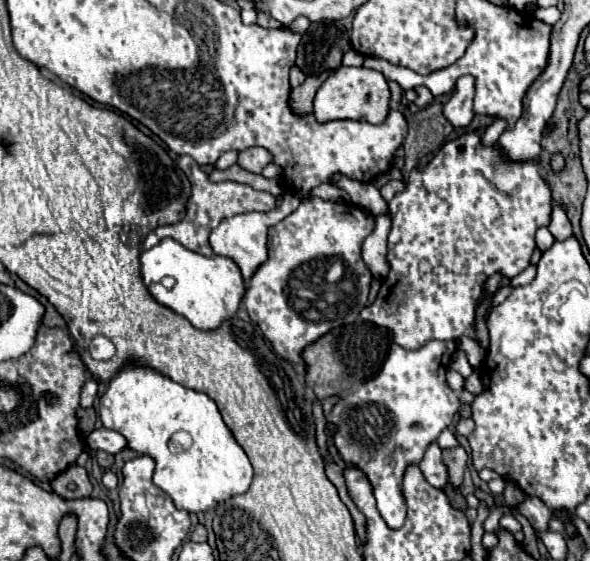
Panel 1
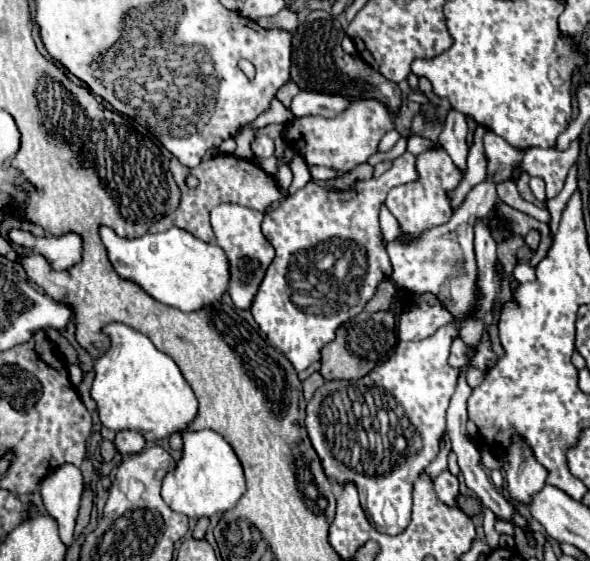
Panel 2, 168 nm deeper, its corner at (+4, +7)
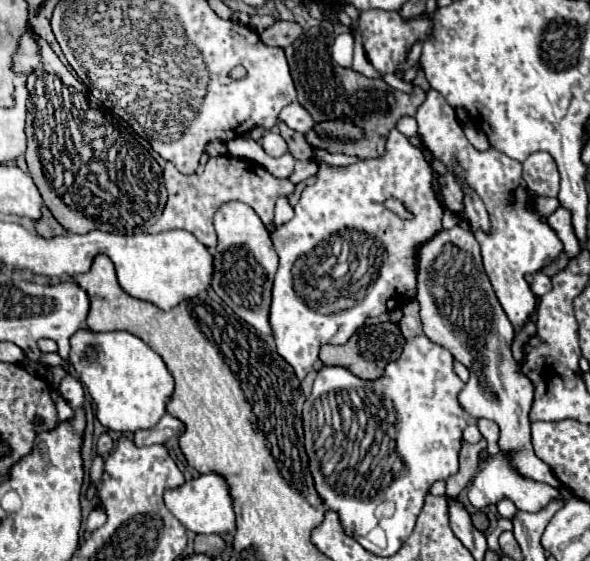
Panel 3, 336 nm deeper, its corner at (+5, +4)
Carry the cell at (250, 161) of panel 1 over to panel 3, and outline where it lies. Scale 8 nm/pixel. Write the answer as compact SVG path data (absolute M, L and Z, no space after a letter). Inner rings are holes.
M267 130L263 134L261 146L263 146L265 154L269 154L269 156L283 156L287 152L287 142L281 138L281 134L275 134L271 130Z

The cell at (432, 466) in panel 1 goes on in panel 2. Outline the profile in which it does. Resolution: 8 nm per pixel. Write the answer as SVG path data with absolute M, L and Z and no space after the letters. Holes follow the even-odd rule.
M442 471L442 473L434 479L434 489L436 489L438 497L440 497L446 505L456 505L458 479L456 479L450 471Z

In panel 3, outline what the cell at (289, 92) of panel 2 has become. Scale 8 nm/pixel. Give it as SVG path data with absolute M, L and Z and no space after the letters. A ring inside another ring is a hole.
M279 122L279 130L281 130L281 136L285 138L285 142L289 144L289 152L297 160L309 160L313 156L313 148L305 142L305 136L301 132L287 128L287 124L283 124L283 122Z

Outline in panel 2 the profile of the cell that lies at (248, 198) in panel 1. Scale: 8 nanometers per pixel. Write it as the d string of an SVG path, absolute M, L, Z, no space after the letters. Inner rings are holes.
M218 155L210 161L202 161L198 167L192 167L192 169L180 165L180 161L176 161L176 157L172 157L170 171L174 173L174 179L182 191L182 199L180 199L180 205L174 213L162 217L158 223L154 223L150 227L150 233L158 233L158 231L166 231L170 227L178 227L178 229L184 229L184 231L192 233L194 237L198 237L206 243L214 243L214 233L212 233L210 221L208 221L212 207L216 207L220 203L236 201L238 205L244 205L250 209L268 211L268 207L272 207L272 203L282 201L282 195L278 191L278 183L268 173L264 173L260 167L256 167L250 161L236 159L234 155ZM188 175L194 175L198 179L198 187L190 189L186 185Z

